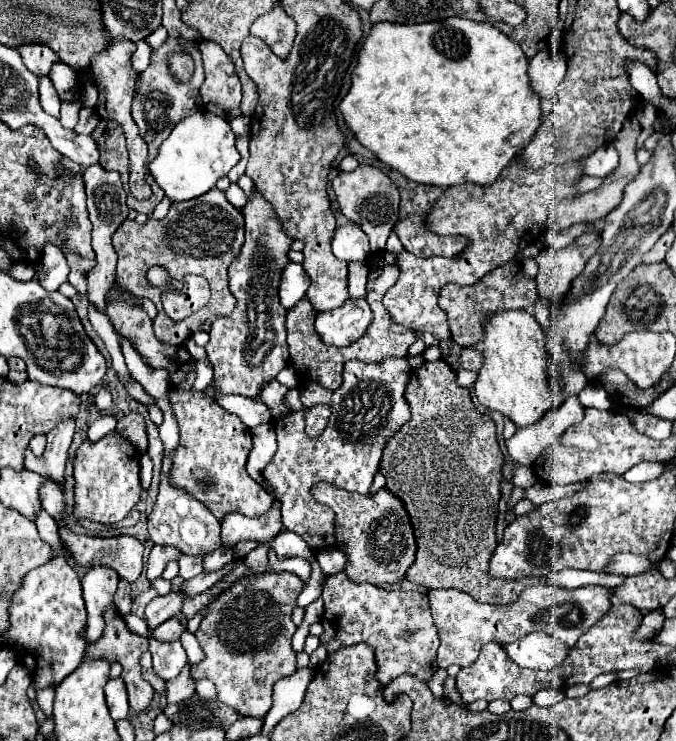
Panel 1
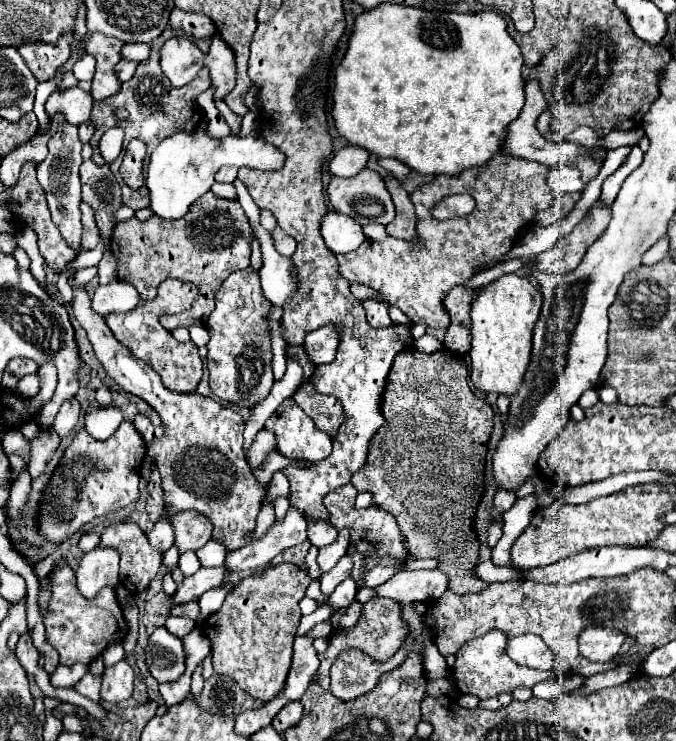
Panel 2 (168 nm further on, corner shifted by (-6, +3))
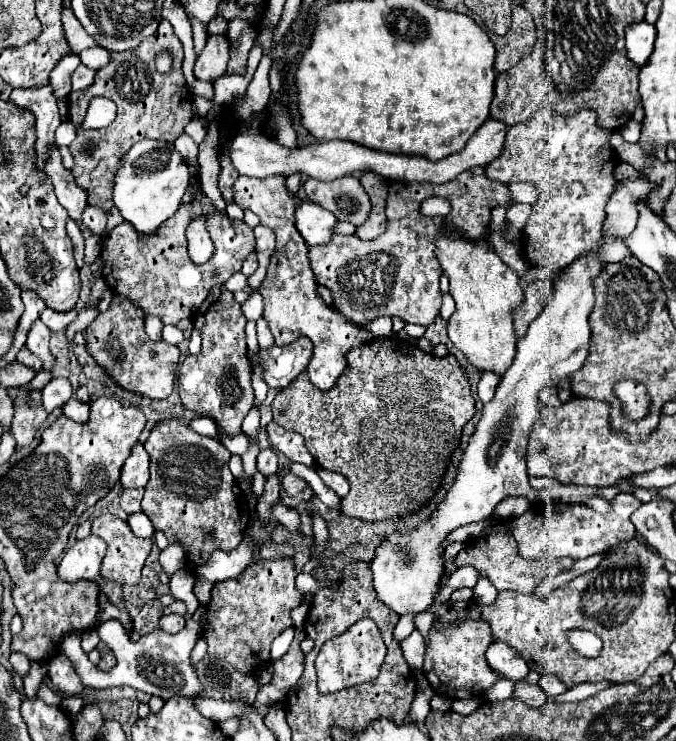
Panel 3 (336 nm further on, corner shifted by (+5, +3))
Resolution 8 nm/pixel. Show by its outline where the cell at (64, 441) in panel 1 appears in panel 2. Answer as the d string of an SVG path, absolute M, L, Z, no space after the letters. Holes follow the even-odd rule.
M68 400L60 406L58 414L56 414L56 420L54 420L54 430L60 438L66 438L74 432L76 424L78 424L78 416L80 416L80 404L78 400Z

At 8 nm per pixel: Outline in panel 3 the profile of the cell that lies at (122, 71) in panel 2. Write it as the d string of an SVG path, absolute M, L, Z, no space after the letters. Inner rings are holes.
M79 64L77 70L71 74L71 88L73 88L75 92L87 88L87 86L93 82L93 74L95 74L95 70L87 68L85 64Z

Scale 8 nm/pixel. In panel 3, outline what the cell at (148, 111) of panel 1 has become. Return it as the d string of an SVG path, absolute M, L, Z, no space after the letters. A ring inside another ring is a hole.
M163 20L157 32L145 38L135 50L111 54L109 64L95 72L95 80L89 88L77 94L71 94L69 104L67 104L69 122L77 128L77 138L69 144L69 152L73 154L73 160L75 160L71 174L73 178L77 178L77 186L87 190L89 206L97 206L105 212L113 208L113 202L111 202L113 172L117 164L120 164L121 154L125 154L133 144L145 138L175 142L175 138L183 134L183 128L193 118L193 112L191 112L191 94L183 78L181 64L183 64L181 40L175 36L169 20ZM163 50L169 50L169 54L173 56L173 66L171 66L171 72L167 74L159 74L155 68L155 58ZM95 96L113 100L117 104L117 118L107 128L83 130L81 122L85 118L85 110ZM87 140L93 140L97 146L95 154L91 156L81 154L81 144L85 144Z

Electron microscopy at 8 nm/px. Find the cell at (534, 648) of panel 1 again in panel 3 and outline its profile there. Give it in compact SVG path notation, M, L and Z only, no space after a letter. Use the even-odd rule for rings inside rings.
M495 640L487 648L485 660L493 672L501 674L503 678L507 678L511 682L523 680L529 672L527 662L519 656L519 652L513 650L511 646L505 646L505 642L501 642L501 640Z

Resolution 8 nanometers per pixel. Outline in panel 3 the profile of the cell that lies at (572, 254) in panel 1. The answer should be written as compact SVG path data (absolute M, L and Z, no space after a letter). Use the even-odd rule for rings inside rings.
M539 108L529 120L507 128L501 156L485 166L485 174L497 182L529 182L539 190L533 214L523 230L523 252L531 266L565 268L601 242L605 206L617 180L613 176L619 156L609 144L609 130L597 124L593 110L561 116L551 108Z

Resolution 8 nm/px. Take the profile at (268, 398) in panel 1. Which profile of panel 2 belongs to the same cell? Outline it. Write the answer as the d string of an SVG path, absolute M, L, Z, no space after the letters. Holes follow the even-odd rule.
M292 398L282 402L266 422L266 428L276 432L278 450L286 458L316 462L330 456L332 438L320 432Z

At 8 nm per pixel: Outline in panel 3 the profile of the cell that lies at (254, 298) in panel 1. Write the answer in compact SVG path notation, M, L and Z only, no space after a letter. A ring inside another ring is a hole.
M215 286L201 304L193 326L201 330L203 348L195 356L187 356L179 366L179 396L181 404L201 416L211 418L223 436L243 434L241 422L253 406L251 366L245 342L245 316L233 294L225 286Z

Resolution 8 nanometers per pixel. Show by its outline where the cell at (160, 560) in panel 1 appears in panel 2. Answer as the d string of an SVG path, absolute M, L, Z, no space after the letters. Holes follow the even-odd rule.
M156 522L152 532L148 532L148 540L150 540L150 546L154 550L158 550L160 554L164 554L172 544L174 544L174 532L172 532L172 526L168 522Z

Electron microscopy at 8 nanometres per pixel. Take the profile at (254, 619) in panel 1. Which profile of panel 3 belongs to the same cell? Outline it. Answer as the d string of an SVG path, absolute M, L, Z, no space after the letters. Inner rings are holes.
M279 556L273 560L257 560L239 578L215 584L213 598L207 604L209 628L205 632L209 656L225 658L235 670L249 674L269 662L271 642L289 626L293 626L291 610L301 604L301 594L295 590L293 558Z

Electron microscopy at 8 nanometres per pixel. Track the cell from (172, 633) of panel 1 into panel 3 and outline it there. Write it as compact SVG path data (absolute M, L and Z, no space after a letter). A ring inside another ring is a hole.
M169 614L169 616L163 616L163 618L161 618L159 626L161 626L161 630L165 630L165 632L169 632L169 634L177 634L177 632L185 626L185 618L183 618L183 616L173 616L173 614Z

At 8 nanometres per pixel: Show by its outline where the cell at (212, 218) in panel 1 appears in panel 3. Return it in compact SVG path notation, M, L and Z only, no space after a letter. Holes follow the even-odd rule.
M207 196L193 200L189 206L179 206L177 214L165 222L157 234L145 238L133 230L127 222L117 224L111 234L101 242L101 258L105 260L103 278L107 286L131 302L137 302L145 314L157 316L163 324L177 324L183 318L193 318L207 298L209 290L217 284L223 284L231 274L235 274L245 256L255 250L253 230L243 220L231 220L225 214L215 212ZM199 216L207 216L207 230L211 232L211 240L215 244L213 256L197 266L187 256L187 240L185 228L187 224Z

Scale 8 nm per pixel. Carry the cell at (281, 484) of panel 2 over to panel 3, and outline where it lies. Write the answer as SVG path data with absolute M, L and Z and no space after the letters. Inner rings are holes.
M265 448L259 452L257 456L257 470L263 474L263 476L271 476L277 472L277 456L271 448Z

